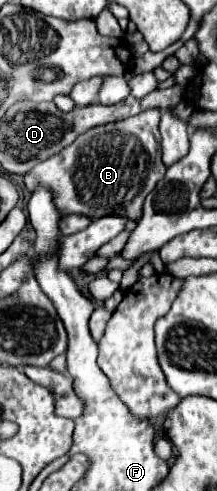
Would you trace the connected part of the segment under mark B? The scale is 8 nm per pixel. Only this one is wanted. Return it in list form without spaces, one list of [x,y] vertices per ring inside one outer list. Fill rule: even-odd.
[[[146,109],[134,117],[88,129],[64,151],[28,171],[24,175],[24,185],[30,193],[38,187],[48,189],[62,215],[76,213],[90,219],[118,215],[138,221],[142,213],[142,197],[156,187],[166,169],[160,157],[158,123],[160,109]]]

